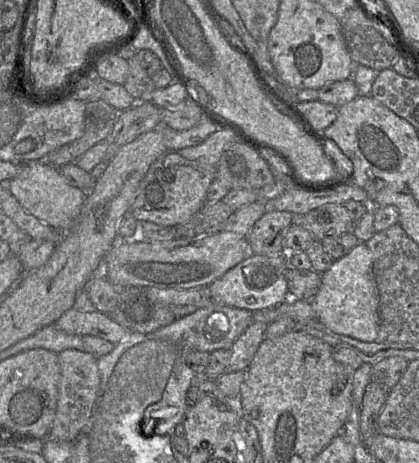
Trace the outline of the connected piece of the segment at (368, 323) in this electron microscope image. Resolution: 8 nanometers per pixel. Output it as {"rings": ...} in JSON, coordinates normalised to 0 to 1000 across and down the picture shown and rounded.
{"rings":[[[857,523],[823,553],[797,562],[792,575],[766,592],[766,618],[740,648],[754,689],[795,717],[866,739],[895,739],[905,724],[905,631],[890,590],[888,544],[871,523]]]}

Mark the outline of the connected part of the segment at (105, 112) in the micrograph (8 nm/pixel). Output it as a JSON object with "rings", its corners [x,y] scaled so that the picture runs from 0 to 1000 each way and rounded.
{"rings":[[[243,214],[203,220],[200,287],[167,311],[177,346],[239,305],[253,302],[284,251],[284,240]]]}

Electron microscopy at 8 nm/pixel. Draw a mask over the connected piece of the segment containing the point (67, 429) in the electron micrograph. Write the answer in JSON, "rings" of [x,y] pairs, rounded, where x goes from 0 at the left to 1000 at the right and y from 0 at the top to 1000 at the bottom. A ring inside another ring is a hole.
{"rings":[[[160,754],[138,765],[138,775],[143,788],[138,870],[112,948],[146,955],[181,946],[212,907],[239,834],[239,810],[234,773],[215,760]]]}

